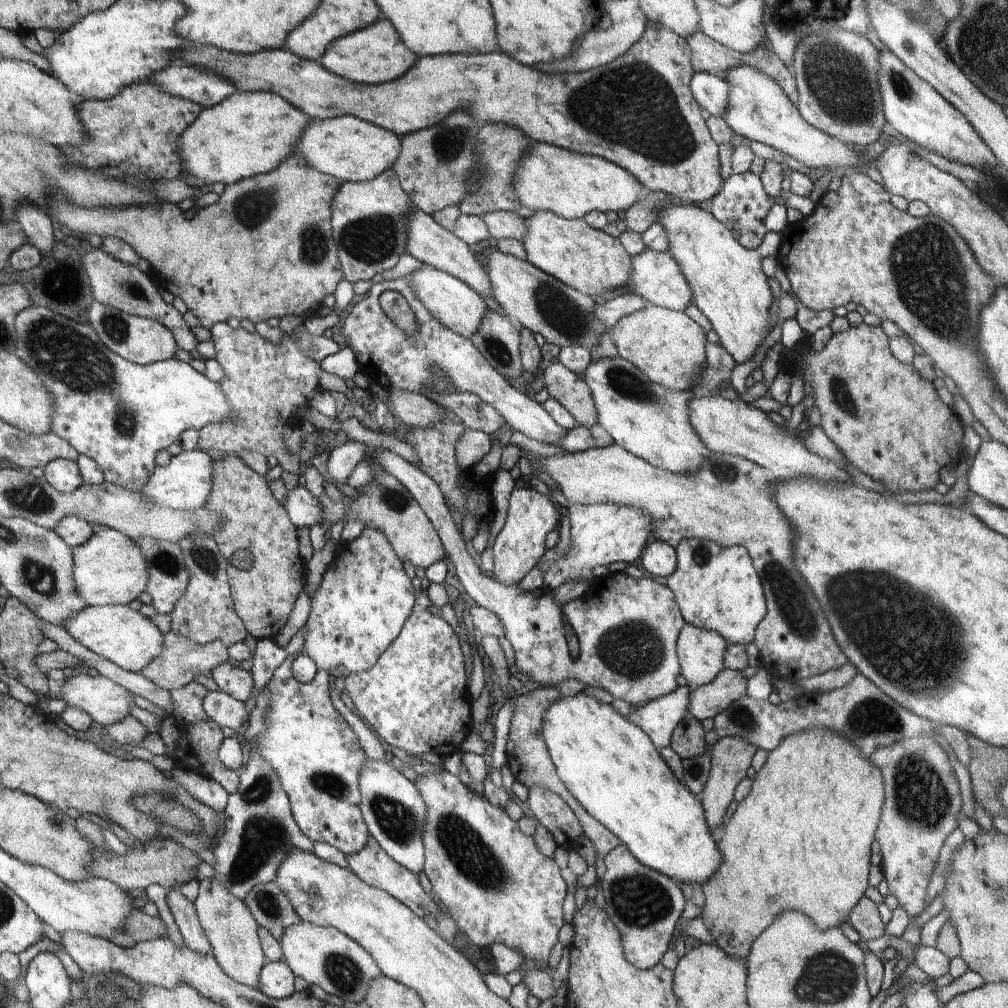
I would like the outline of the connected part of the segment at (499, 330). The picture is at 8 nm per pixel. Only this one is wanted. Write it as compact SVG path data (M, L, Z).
M489 309L470 340L506 380L522 376L519 328L510 316Z

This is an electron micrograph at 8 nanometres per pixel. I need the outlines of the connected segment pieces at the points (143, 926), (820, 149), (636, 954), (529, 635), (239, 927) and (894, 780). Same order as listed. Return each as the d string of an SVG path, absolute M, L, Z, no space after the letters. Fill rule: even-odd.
M134 909L128 915L125 924L125 934L132 936L138 943L140 941L153 941L167 938L166 923L161 917L151 917L140 909Z
M742 65L729 71L724 80L730 85L724 120L736 135L768 144L814 170L849 170L872 162L866 159L867 150L861 153L861 149L841 143L837 138L808 124L780 86L759 70Z
M624 844L618 845L603 856L598 885L606 902L605 911L620 933L623 951L630 964L642 970L660 964L664 953L672 948L675 940L676 923L684 910L686 899L676 882L665 874L642 864Z
M347 440L342 446L330 450L327 461L327 472L330 483L347 484L346 480L353 475L356 465L362 460L372 460L378 463L388 474L397 478L416 499L424 514L430 519L442 541L445 556L452 560L456 574L464 585L468 596L475 600L476 605L493 612L504 625L505 637L510 641L515 652L515 664L526 672L530 678L538 682L540 687L549 687L562 680L580 680L588 687L598 687L609 692L615 699L626 701L630 704L644 704L651 700L663 697L674 692L679 686L676 678L681 674L681 666L677 655L677 640L680 631L686 624L681 610L676 604L673 592L662 580L652 578L647 574L637 579L630 577L625 572L608 574L596 578L588 590L574 600L560 604L550 589L542 586L533 591L521 589L520 583L507 585L486 576L475 563L471 554L466 550L466 545L461 532L456 528L454 519L448 511L445 496L436 484L422 469L402 459L398 454L388 449L370 449L359 441Z
M216 877L199 881L199 893L193 902L200 926L213 948L220 968L236 982L257 989L261 968L268 962L263 953L259 924L244 900L236 898Z
M932 737L906 739L877 748L868 759L881 772L885 790L880 822L875 832L876 842L880 844L882 852L880 867L886 878L889 894L896 896L899 906L913 920L930 905L927 904L927 890L931 874L944 841L957 828L956 819L962 804L959 782L946 754L946 747L939 739Z

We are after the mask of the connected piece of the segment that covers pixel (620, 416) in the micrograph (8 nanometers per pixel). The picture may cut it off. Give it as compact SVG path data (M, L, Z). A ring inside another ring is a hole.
M620 355L592 361L583 372L600 425L614 442L655 466L671 473L695 475L711 450L700 440L689 419L692 391L673 391L652 382L637 366Z

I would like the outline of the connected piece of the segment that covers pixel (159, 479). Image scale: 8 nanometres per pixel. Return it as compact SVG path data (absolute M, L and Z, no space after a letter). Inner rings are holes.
M199 448L193 451L182 451L173 456L165 467L157 467L141 488L145 501L156 503L181 511L193 511L202 508L208 502L213 487L213 459Z

